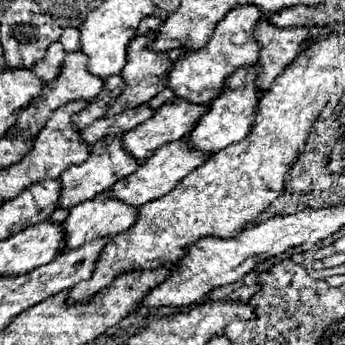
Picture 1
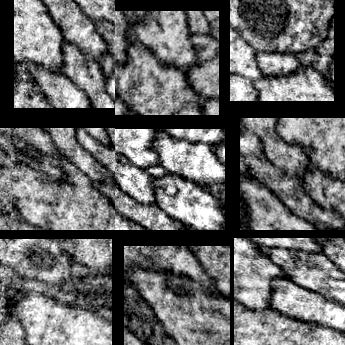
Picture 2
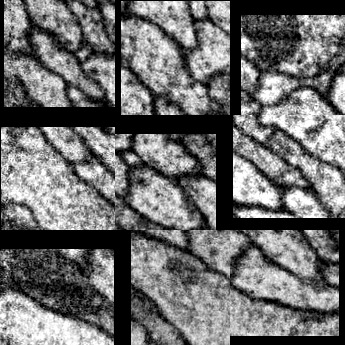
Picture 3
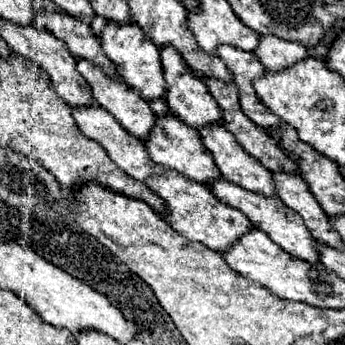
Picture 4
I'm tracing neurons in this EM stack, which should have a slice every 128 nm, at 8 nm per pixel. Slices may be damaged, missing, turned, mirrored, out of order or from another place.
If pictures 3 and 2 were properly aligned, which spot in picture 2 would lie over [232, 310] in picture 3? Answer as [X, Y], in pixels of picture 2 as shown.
[243, 330]

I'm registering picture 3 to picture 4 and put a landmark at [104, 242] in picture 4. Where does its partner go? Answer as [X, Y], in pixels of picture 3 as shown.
[86, 284]

